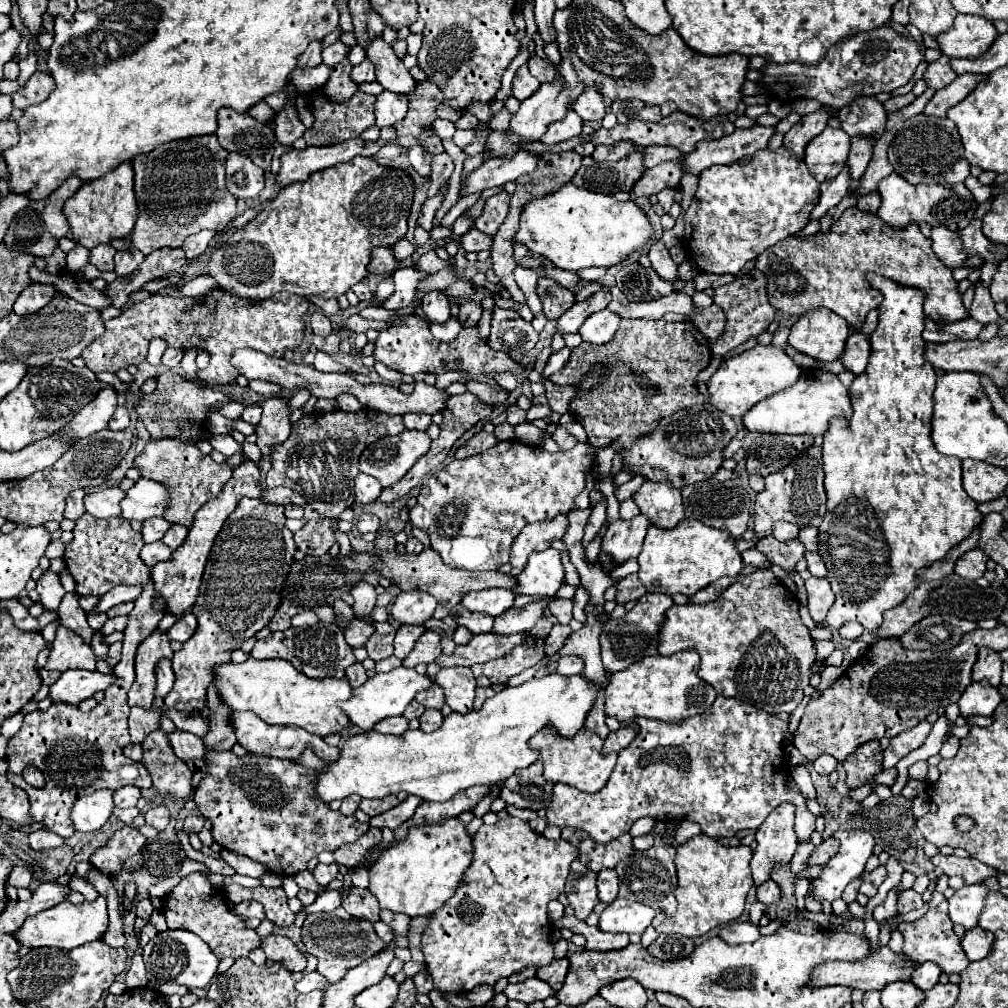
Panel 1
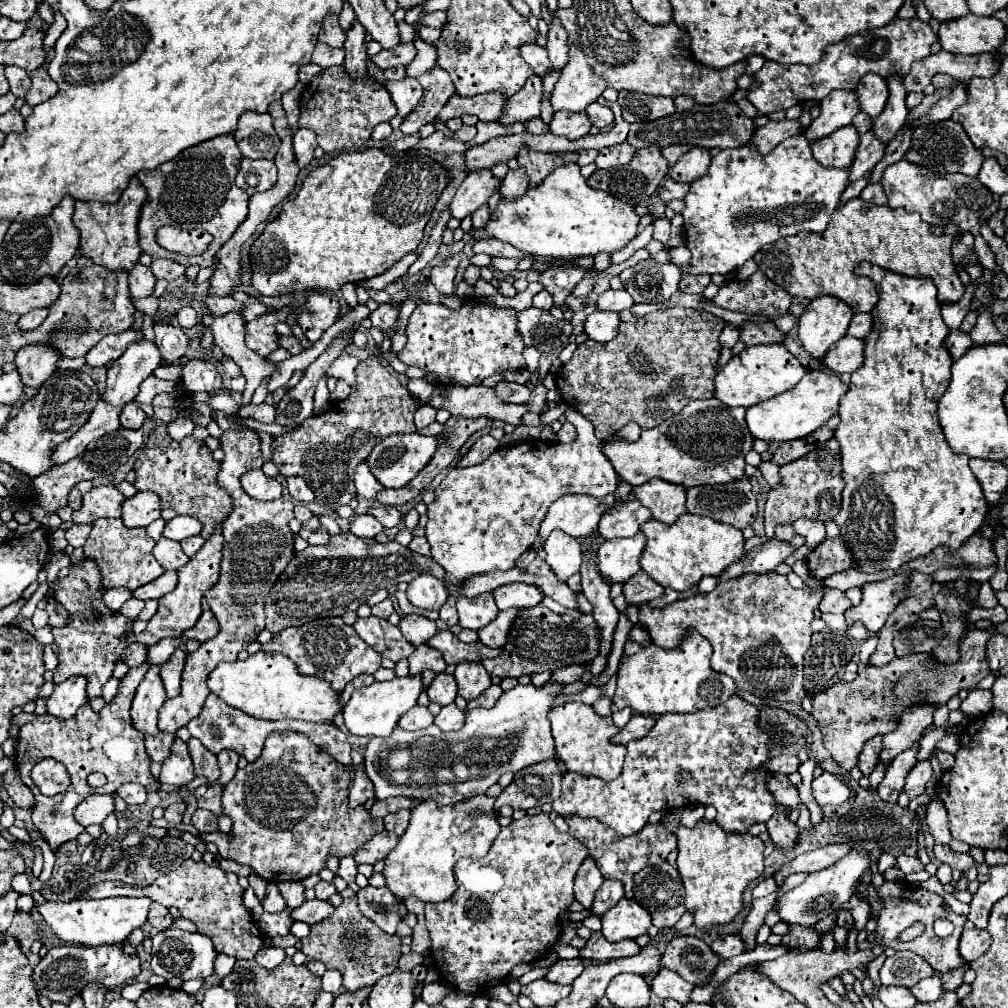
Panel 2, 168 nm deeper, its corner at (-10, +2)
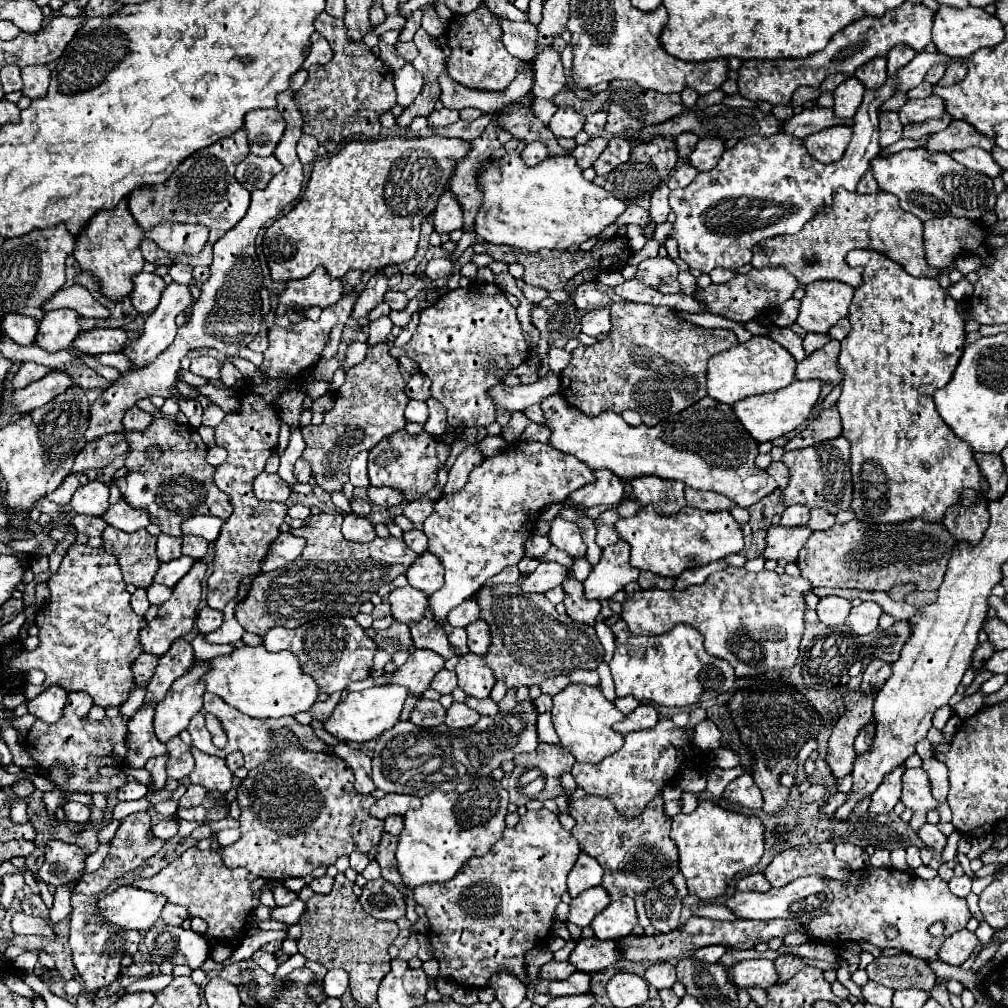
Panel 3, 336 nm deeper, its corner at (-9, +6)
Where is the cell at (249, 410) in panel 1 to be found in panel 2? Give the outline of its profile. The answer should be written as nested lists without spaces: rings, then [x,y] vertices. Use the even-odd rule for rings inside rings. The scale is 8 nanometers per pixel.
[[[267,403],[249,405],[249,407],[243,407],[241,415],[243,417],[253,417],[253,419],[263,421],[263,423],[273,423],[275,421],[275,407],[273,405],[267,405]]]

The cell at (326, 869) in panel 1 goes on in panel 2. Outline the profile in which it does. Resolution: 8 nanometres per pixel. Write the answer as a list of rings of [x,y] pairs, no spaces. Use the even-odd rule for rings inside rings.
[[[345,857],[345,859],[341,859],[339,863],[341,863],[341,865],[339,865],[337,875],[343,877],[347,883],[353,883],[353,881],[355,881],[355,875],[357,875],[357,863],[355,863],[355,859],[353,859],[353,857]]]

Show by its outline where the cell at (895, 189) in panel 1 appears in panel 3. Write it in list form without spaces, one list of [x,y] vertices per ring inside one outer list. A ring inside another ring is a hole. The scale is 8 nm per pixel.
[[[924,147],[904,149],[890,157],[876,157],[870,161],[870,165],[880,189],[896,195],[900,199],[900,207],[914,213],[920,221],[946,215],[978,221],[984,213],[994,209],[996,203],[992,181],[978,171],[962,167],[946,153],[930,155]]]

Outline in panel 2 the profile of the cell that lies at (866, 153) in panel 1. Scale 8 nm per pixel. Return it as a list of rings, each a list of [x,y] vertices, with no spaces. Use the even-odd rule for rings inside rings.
[[[895,73],[887,79],[887,85],[889,85],[887,105],[885,105],[883,113],[877,115],[877,119],[873,121],[873,131],[885,143],[889,143],[893,139],[893,135],[905,125],[905,119],[909,113],[909,109],[905,105],[907,91],[903,87],[903,79]]]

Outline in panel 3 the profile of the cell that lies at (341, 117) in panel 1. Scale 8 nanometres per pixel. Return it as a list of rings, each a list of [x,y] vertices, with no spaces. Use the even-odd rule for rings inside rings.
[[[320,13],[314,21],[314,27],[334,49],[334,59],[328,65],[310,67],[306,83],[294,95],[304,119],[304,133],[316,137],[318,143],[328,151],[334,151],[338,143],[352,135],[376,137],[380,133],[378,117],[396,105],[392,69],[382,63],[362,41],[350,43],[342,19]]]

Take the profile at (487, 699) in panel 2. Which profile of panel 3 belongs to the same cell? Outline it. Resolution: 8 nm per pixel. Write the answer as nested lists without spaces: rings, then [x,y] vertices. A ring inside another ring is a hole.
[[[466,697],[464,701],[470,709],[478,711],[480,715],[496,715],[498,713],[498,703],[494,703],[490,697],[488,699],[474,699],[474,697]]]

